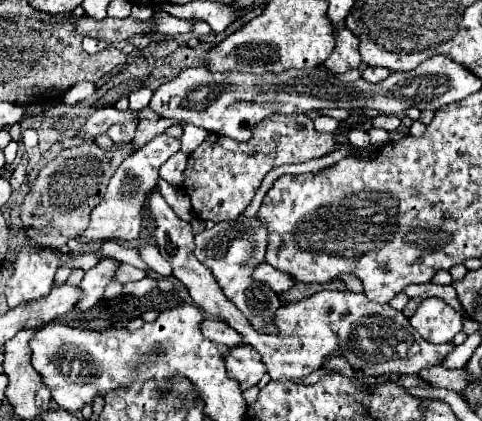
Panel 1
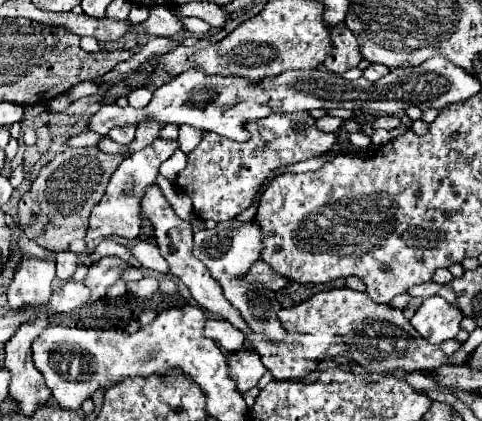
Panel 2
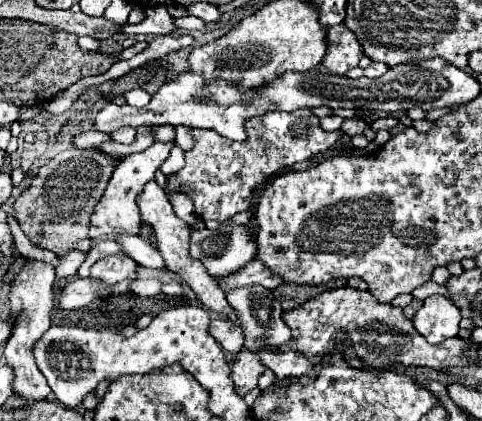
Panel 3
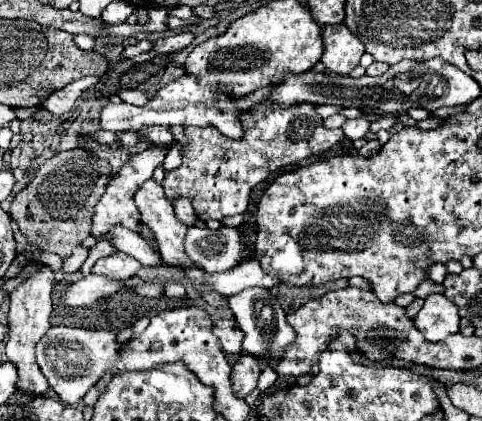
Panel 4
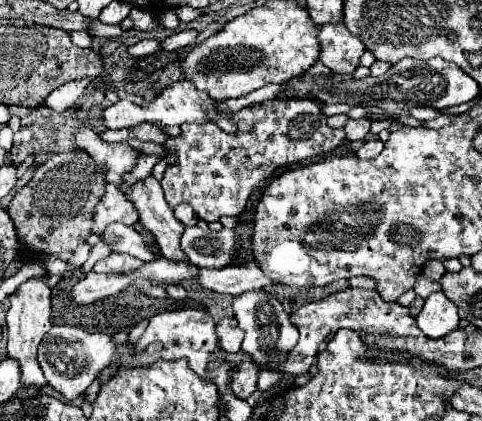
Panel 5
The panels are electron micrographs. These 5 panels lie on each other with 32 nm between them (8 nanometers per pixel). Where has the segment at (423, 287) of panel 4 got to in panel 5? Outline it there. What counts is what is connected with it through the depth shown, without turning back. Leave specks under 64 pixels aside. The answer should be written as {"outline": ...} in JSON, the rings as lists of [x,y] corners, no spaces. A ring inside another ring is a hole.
{"outline":[[[420,274],[420,276],[416,278],[414,290],[416,290],[416,294],[418,294],[418,296],[422,296],[422,298],[428,298],[432,292],[440,290],[440,284],[438,284],[438,282],[432,282],[432,280],[428,280],[424,274]]]}

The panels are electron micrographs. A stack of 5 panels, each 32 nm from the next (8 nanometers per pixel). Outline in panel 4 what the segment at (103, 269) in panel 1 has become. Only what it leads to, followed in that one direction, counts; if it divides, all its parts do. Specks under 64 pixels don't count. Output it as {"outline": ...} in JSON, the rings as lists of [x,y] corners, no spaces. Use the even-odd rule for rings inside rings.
{"outline":[[[112,254],[106,258],[100,258],[92,272],[94,274],[104,274],[108,278],[130,278],[134,276],[138,270],[142,268],[142,264],[138,260],[134,260],[128,254]]]}

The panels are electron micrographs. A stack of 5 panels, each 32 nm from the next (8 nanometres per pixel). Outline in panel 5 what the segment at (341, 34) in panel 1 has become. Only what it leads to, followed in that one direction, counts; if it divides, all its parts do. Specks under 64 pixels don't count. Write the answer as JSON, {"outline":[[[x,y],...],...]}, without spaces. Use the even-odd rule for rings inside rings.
{"outline":[[[342,22],[320,26],[318,40],[322,64],[338,74],[352,74],[366,50],[364,42],[358,36],[350,34]]]}

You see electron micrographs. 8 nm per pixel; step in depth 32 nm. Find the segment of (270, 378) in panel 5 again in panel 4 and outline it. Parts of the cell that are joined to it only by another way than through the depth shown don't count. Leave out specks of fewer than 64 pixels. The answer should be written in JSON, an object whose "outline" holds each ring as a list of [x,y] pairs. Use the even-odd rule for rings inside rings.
{"outline":[[[265,367],[259,376],[257,388],[261,392],[266,392],[275,384],[277,379],[278,374],[272,368]]]}

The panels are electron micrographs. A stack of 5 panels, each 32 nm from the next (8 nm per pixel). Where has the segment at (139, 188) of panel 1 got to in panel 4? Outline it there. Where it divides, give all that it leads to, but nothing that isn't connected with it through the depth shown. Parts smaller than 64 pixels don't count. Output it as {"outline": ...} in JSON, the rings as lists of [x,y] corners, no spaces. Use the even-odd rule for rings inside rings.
{"outline":[[[154,146],[154,148],[148,148],[148,150],[140,152],[140,154],[134,154],[132,164],[128,168],[122,168],[120,176],[116,176],[116,180],[108,182],[106,192],[100,198],[100,202],[96,204],[96,210],[94,210],[94,216],[92,216],[92,230],[90,230],[92,236],[102,238],[114,224],[122,224],[122,226],[126,226],[130,230],[138,230],[140,214],[138,214],[138,208],[136,208],[134,200],[132,200],[132,192],[136,192],[136,188],[140,188],[140,184],[144,180],[152,178],[154,168],[164,162],[166,152],[168,152],[168,146]]]}

